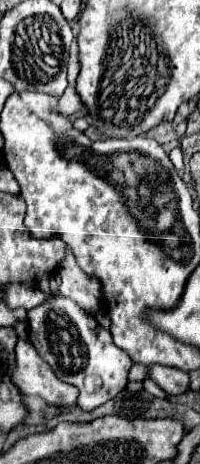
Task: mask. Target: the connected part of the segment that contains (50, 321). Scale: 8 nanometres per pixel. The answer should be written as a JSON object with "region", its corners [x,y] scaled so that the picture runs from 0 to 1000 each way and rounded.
{"region":[[[260,640],[140,670],[150,739],[180,744],[200,769],[260,791],[300,821],[390,834],[390,877],[460,886],[540,860],[580,856],[640,825],[660,774],[560,739],[550,713],[510,709],[470,683],[400,666],[360,644]]]}

